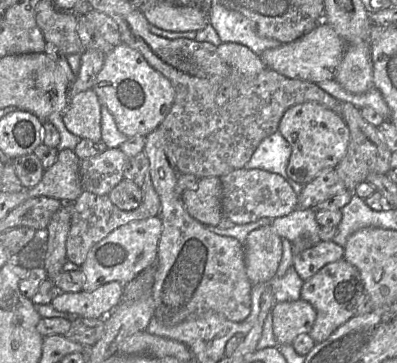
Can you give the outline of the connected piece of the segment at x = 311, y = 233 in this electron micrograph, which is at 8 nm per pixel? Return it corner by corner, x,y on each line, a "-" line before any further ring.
296,208
286,216
273,219
271,226
282,239
292,243
306,237
317,244
321,226
316,221
316,212
314,208

